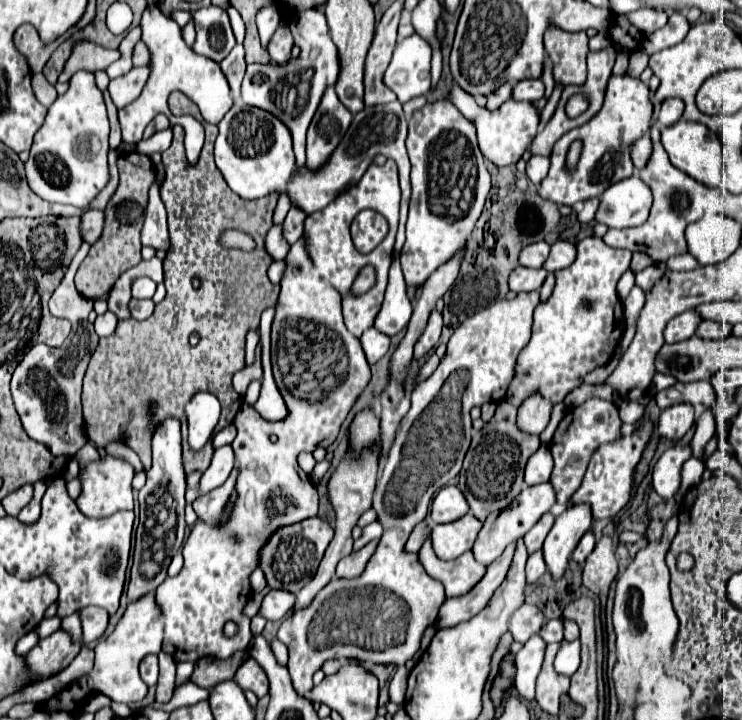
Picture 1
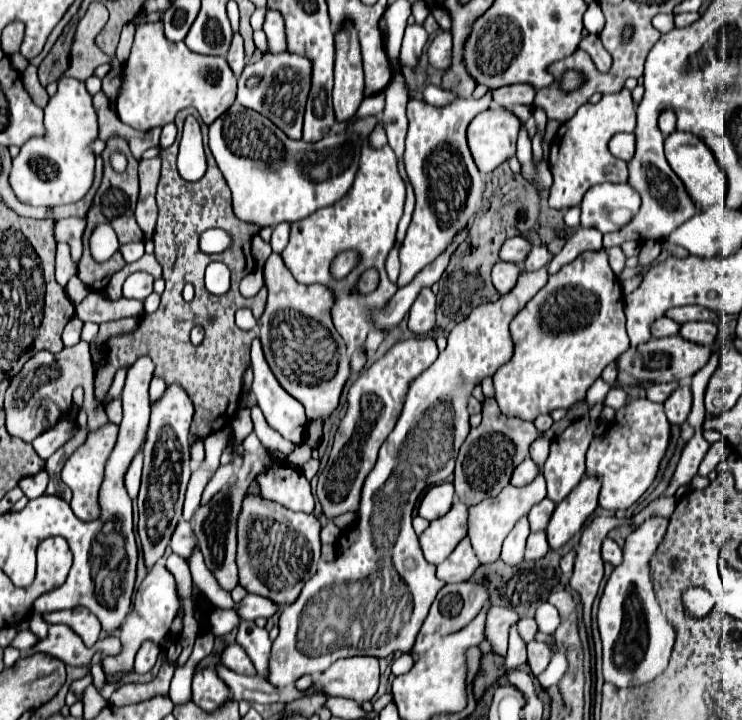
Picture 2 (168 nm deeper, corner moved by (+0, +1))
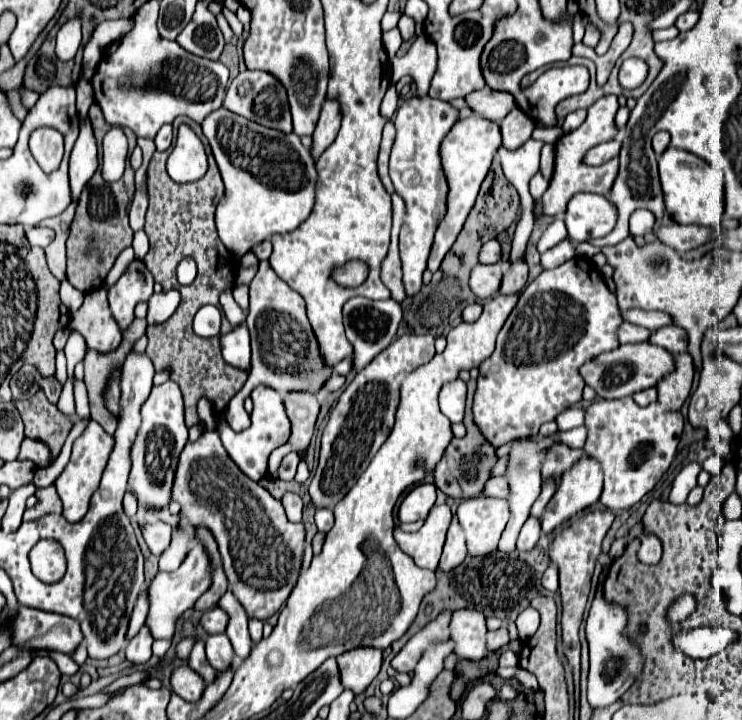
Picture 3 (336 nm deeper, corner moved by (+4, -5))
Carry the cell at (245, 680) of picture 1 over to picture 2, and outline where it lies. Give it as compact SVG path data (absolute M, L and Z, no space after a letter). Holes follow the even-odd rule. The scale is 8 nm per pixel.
M236 641L226 643L226 647L220 653L220 661L228 669L232 669L232 671L236 671L240 675L256 675L256 669L254 669L250 657L244 653L244 649Z

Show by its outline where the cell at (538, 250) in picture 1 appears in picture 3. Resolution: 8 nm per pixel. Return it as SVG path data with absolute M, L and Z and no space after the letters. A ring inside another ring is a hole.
M490 241L480 251L480 263L500 263L502 261L502 247L498 241Z

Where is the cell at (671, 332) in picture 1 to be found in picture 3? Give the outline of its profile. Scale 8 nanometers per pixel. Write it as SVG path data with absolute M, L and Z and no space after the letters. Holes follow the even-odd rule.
M622 323L618 329L618 341L620 343L642 343L642 341L648 341L650 335L652 335L650 329L636 327L634 323Z

